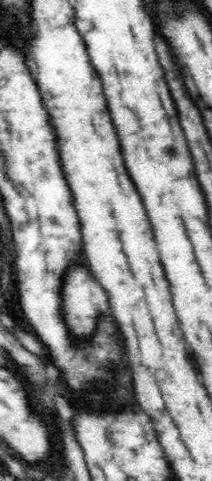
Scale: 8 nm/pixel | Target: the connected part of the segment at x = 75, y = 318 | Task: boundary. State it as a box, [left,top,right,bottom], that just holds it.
[62,266,110,340]

